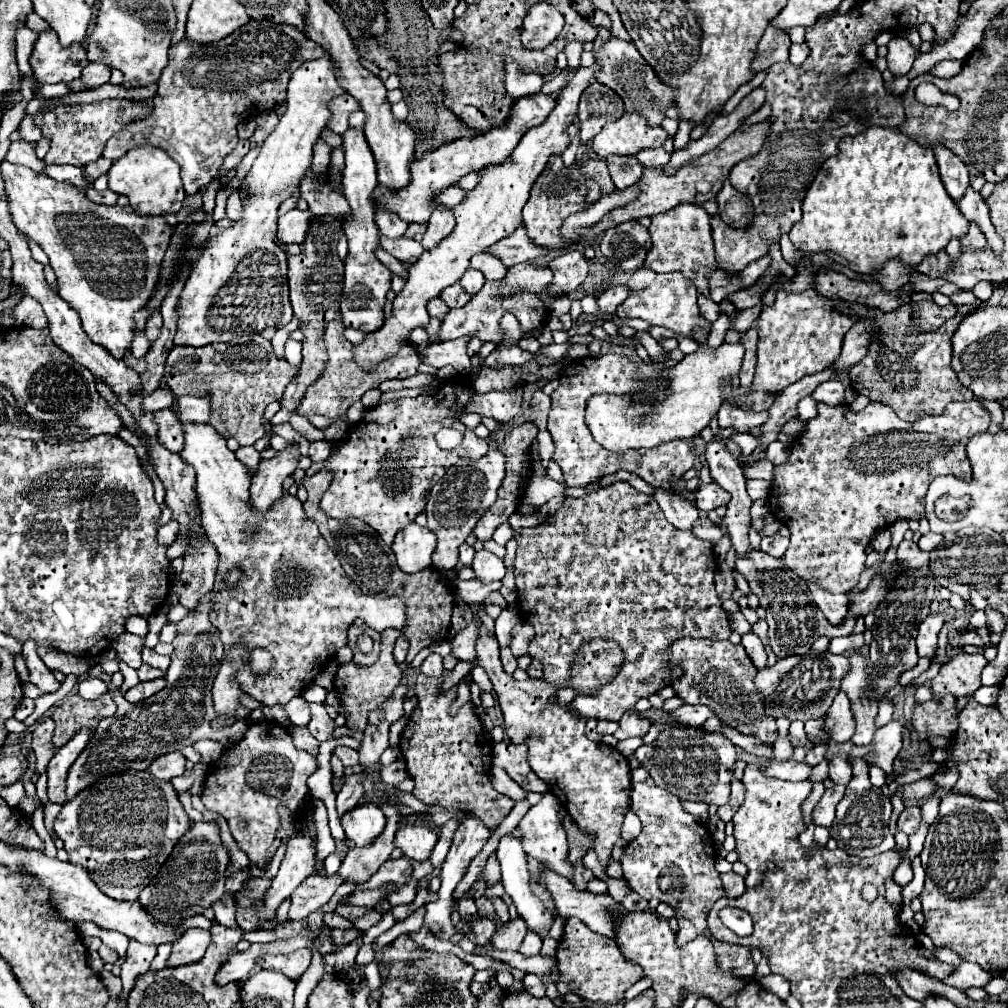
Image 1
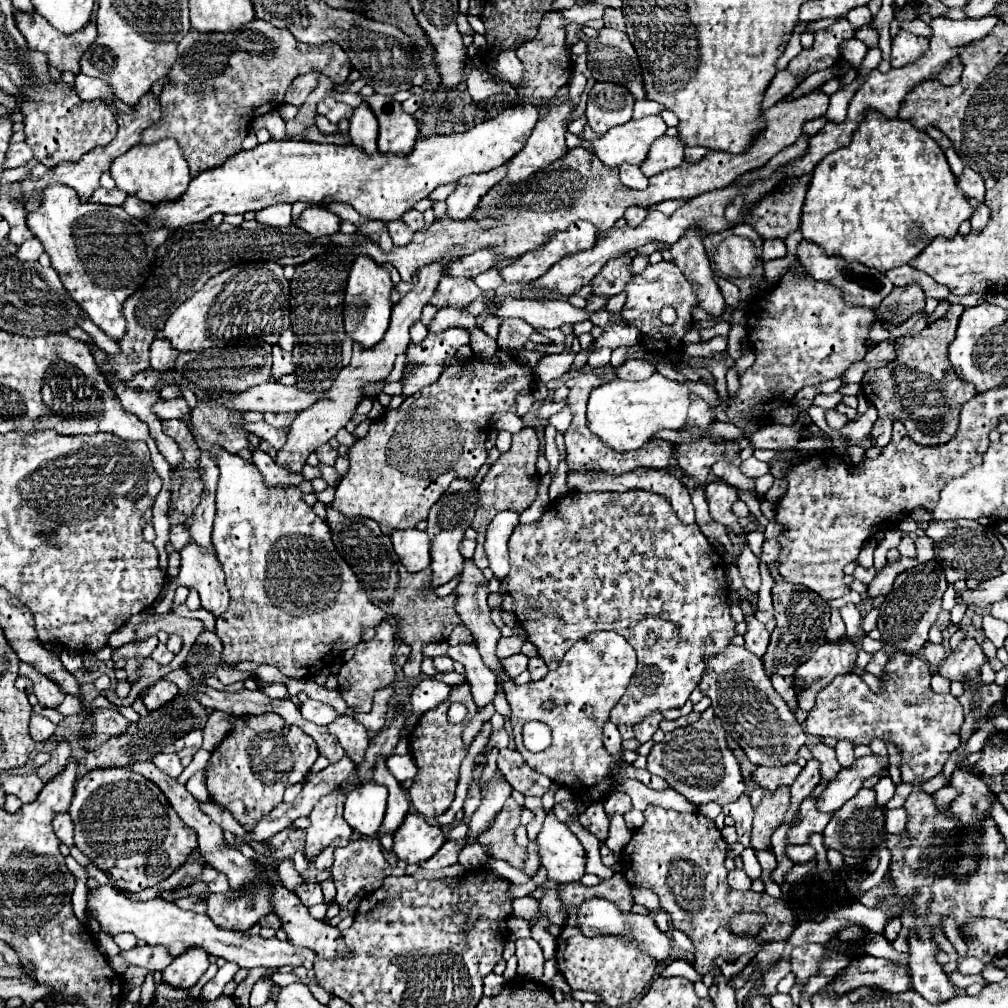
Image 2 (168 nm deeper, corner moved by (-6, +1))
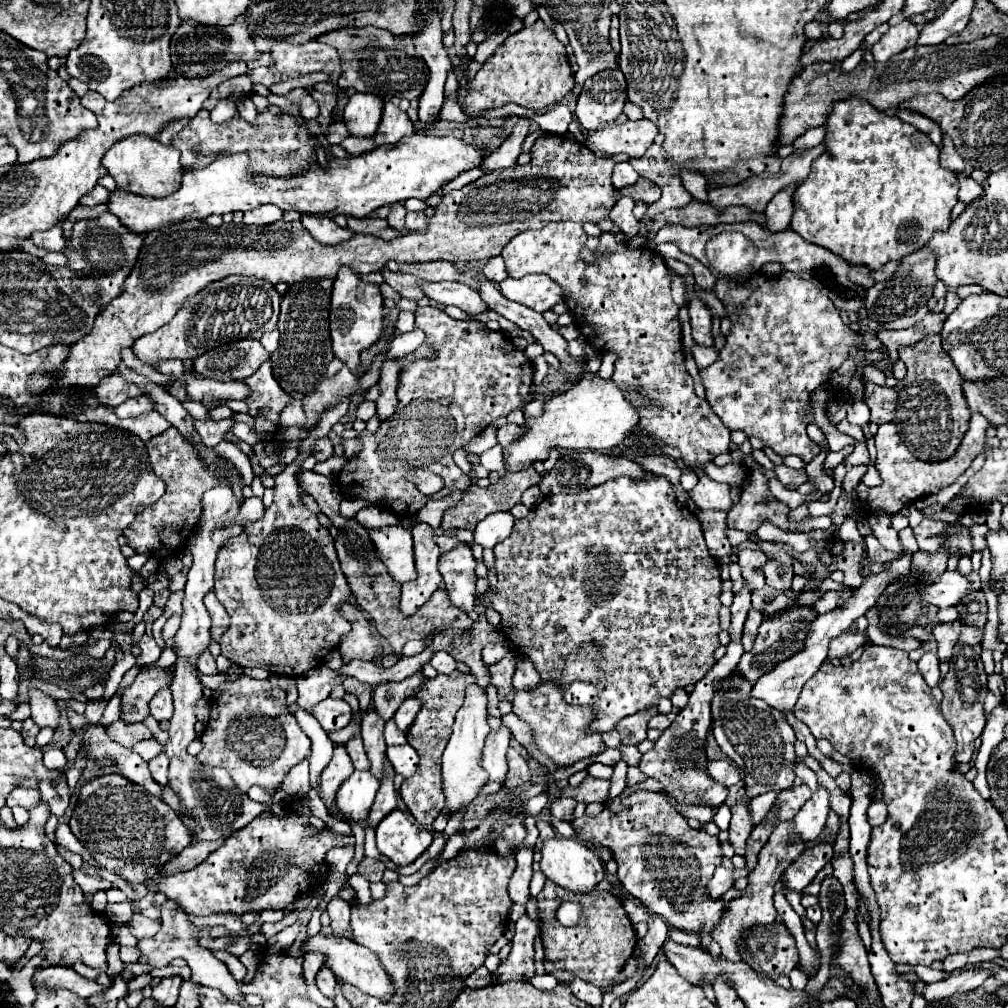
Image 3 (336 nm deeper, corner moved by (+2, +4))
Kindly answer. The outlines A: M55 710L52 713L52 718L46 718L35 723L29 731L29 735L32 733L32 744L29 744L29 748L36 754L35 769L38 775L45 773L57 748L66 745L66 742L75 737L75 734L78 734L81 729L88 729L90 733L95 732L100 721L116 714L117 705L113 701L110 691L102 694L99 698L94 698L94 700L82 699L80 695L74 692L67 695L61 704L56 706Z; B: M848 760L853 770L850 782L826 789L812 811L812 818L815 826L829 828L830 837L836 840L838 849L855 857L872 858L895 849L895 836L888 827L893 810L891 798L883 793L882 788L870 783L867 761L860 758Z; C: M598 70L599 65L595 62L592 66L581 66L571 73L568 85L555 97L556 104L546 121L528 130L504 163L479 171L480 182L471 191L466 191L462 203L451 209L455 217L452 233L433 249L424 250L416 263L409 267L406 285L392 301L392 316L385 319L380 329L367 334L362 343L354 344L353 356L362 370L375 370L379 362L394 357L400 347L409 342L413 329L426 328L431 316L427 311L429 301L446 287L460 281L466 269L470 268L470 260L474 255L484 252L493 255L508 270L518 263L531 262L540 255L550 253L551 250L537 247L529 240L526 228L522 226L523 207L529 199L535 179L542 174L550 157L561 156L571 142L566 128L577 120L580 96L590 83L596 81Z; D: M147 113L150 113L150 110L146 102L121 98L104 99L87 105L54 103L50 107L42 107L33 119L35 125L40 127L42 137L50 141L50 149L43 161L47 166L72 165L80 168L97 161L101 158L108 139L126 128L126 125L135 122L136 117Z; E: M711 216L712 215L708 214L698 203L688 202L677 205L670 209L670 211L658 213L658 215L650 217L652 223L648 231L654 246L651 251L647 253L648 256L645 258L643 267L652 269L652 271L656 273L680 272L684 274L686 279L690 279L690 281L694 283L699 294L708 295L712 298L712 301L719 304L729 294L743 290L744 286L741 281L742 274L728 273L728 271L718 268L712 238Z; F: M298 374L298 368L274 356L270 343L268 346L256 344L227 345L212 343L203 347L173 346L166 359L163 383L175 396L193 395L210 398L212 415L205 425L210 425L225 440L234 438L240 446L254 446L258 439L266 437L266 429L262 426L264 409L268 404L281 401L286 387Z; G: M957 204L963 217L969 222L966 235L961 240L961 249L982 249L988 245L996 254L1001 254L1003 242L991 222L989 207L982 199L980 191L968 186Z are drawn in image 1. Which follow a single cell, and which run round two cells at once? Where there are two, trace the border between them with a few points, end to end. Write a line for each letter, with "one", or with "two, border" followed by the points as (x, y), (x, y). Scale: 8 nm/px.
A: two, border (51, 718), (54, 724), (51, 740), (56, 748)
B: two, border (847, 785), (835, 806), (834, 817), (829, 827)
C: two, border (521, 226), (518, 226), (507, 236), (491, 244), (484, 251)
D: one
E: two, border (719, 268), (716, 268), (706, 278), (709, 284), (710, 295)
F: one
G: two, border (969, 222), (973, 221), (978, 226), (987, 244)

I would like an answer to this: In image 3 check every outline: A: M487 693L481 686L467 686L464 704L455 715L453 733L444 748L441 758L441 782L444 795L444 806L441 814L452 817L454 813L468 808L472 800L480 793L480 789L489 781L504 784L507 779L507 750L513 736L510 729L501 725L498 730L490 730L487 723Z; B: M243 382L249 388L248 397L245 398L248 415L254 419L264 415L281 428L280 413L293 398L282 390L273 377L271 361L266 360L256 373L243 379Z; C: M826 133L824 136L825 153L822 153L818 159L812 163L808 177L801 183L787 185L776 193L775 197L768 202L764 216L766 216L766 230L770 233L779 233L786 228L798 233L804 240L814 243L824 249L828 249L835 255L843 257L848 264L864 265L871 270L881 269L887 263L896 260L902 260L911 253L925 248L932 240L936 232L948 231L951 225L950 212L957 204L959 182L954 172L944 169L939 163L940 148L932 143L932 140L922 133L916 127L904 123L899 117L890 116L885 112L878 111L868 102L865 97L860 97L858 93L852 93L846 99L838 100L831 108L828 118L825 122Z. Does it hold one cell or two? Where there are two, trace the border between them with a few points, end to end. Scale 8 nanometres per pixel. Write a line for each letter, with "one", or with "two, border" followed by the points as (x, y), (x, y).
A: two, border (490, 730), (485, 736), (481, 753), (481, 765), (487, 773), (489, 780)
B: one
C: two, border (799, 183), (792, 193), (792, 213), (789, 227)

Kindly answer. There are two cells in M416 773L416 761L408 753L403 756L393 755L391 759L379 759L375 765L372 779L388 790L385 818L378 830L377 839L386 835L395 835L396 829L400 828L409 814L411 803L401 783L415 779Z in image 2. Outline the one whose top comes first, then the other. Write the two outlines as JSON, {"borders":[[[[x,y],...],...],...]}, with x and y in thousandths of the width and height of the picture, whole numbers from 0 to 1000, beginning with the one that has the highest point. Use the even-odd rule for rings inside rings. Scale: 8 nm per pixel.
{"borders":[[[[404,747],[400,750],[390,749],[388,750],[388,753],[382,753],[382,756],[387,768],[398,777],[403,774],[412,773],[414,758],[407,748]]],[[[376,753],[368,771],[374,778],[382,780],[385,784],[382,812],[375,823],[374,832],[383,828],[390,829],[406,808],[408,797],[405,788],[398,781],[398,776],[387,768],[382,753]]]]}

